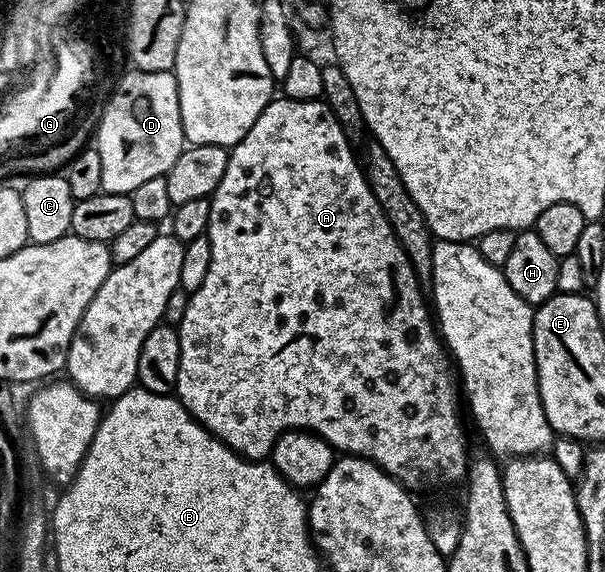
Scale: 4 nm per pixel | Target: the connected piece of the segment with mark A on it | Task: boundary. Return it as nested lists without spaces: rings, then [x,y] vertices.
[[[272,99],[264,107],[262,114],[252,123],[248,135],[240,139],[238,144],[230,149],[228,159],[228,171],[224,171],[224,179],[216,187],[213,197],[210,198],[212,215],[206,228],[206,235],[212,247],[212,263],[208,263],[208,275],[204,275],[204,283],[196,292],[189,294],[184,319],[177,325],[178,338],[180,339],[180,371],[178,372],[178,388],[176,396],[182,402],[182,406],[188,410],[193,417],[206,428],[214,437],[220,438],[224,444],[232,451],[236,451],[241,457],[248,458],[249,461],[260,461],[269,458],[270,452],[274,449],[274,444],[278,441],[281,433],[288,433],[292,429],[301,429],[322,437],[339,454],[351,457],[367,457],[369,461],[377,463],[381,469],[392,479],[396,479],[408,491],[414,489],[442,489],[445,485],[454,485],[458,480],[465,478],[468,473],[468,456],[466,457],[466,433],[462,430],[462,417],[458,414],[458,401],[460,405],[460,389],[456,384],[455,374],[452,372],[452,365],[449,360],[442,361],[444,357],[444,345],[436,332],[435,322],[432,320],[431,310],[422,302],[423,290],[418,284],[418,276],[414,273],[414,268],[410,266],[410,261],[406,257],[406,252],[400,247],[380,203],[372,195],[372,191],[366,182],[366,175],[362,172],[362,167],[356,153],[350,150],[351,138],[348,136],[341,123],[336,119],[336,115],[330,110],[330,106],[325,100],[317,101],[292,101],[289,99]]]

